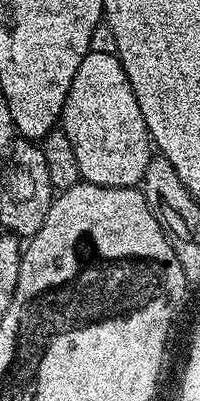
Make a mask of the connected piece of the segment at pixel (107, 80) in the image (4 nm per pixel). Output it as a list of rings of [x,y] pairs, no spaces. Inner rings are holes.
[[[91,51],[79,63],[63,103],[59,127],[71,139],[81,181],[99,187],[140,186],[151,156],[151,138],[143,111],[139,111],[139,99],[135,99],[127,71],[123,71],[116,53],[103,55]]]

